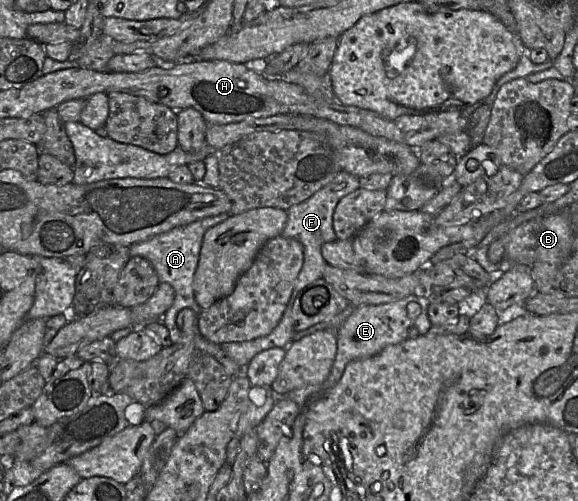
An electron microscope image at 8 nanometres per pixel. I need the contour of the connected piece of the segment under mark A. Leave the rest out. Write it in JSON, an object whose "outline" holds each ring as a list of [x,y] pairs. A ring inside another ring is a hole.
{"outline":[[[222,213],[218,216],[203,218],[189,225],[174,228],[147,241],[130,246],[130,257],[140,256],[146,258],[154,267],[160,283],[169,283],[175,290],[174,303],[161,318],[162,323],[169,330],[170,339],[173,344],[178,343],[181,337],[181,332],[176,323],[178,313],[185,308],[190,308],[200,317],[202,312],[202,308],[195,299],[193,282],[199,263],[204,235],[208,229],[224,222],[229,216],[230,214]]]}

